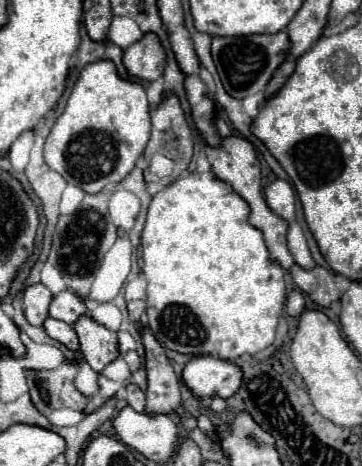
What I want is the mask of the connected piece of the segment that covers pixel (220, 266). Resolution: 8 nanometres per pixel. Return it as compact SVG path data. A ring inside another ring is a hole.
M189 172L185 178L169 184L167 188L163 188L153 196L147 212L147 222L143 228L143 260L145 260L143 272L147 278L147 318L149 318L147 324L163 348L191 356L209 354L223 360L235 360L241 354L257 354L259 350L265 350L267 346L273 344L275 328L285 306L285 280L283 280L285 270L277 262L271 262L271 254L267 254L263 234L259 234L259 230L255 230L255 226L249 224L249 214L251 208L247 206L247 202L243 202L243 198L239 198L239 194L235 194L235 190L231 190L231 186L219 180L213 172L203 174Z

